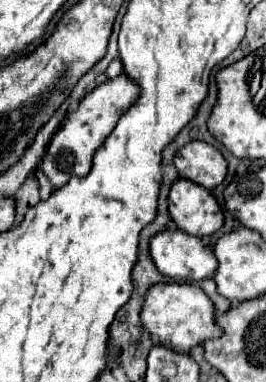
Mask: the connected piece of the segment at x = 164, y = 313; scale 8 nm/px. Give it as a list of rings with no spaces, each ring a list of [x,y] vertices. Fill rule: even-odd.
[[[157,283],[149,287],[143,309],[141,309],[141,325],[151,337],[159,341],[159,345],[169,347],[177,353],[189,353],[191,347],[203,343],[205,339],[219,337],[219,329],[213,325],[213,303],[195,283]]]

